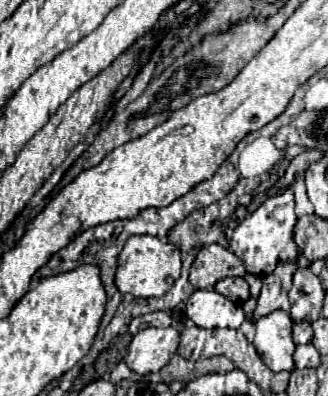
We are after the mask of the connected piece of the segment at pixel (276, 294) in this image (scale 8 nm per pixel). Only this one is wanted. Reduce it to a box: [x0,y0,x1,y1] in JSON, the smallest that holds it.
[250,262,298,322]

